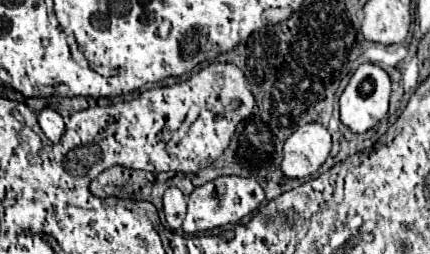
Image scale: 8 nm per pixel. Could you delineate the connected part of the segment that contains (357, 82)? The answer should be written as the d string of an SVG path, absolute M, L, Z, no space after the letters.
M359 65L353 73L349 85L339 97L339 111L341 111L341 123L347 125L353 133L365 133L371 127L375 127L385 115L389 107L389 91L391 91L391 79L389 75L377 67L377 65Z

